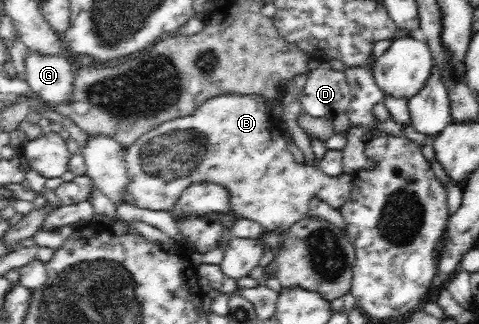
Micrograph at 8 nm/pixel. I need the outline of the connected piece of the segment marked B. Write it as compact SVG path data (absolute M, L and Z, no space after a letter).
M224 92L203 102L191 115L160 123L140 135L139 139L126 148L125 165L127 168L127 192L136 205L143 209L169 211L183 190L197 183L215 183L227 190L229 211L238 218L260 223L267 233L281 234L303 219L307 205L313 195L319 196L332 208L340 209L351 197L354 175L343 173L332 177L319 166L295 162L291 150L281 132L280 120L271 117L268 101L262 95L249 93Z

